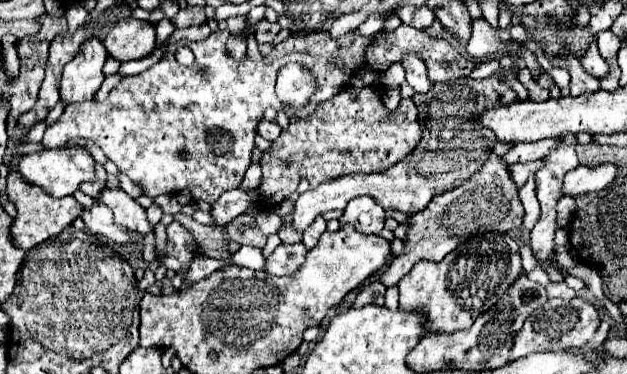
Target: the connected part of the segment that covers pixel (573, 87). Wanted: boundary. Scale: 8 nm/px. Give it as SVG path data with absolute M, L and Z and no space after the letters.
M568 53L564 57L552 57L552 65L554 67L564 67L568 69L568 73L572 75L572 81L570 81L570 95L582 95L582 93L592 93L592 91L598 91L600 89L600 81L592 75L588 75L584 71L584 67L580 65L580 61Z

